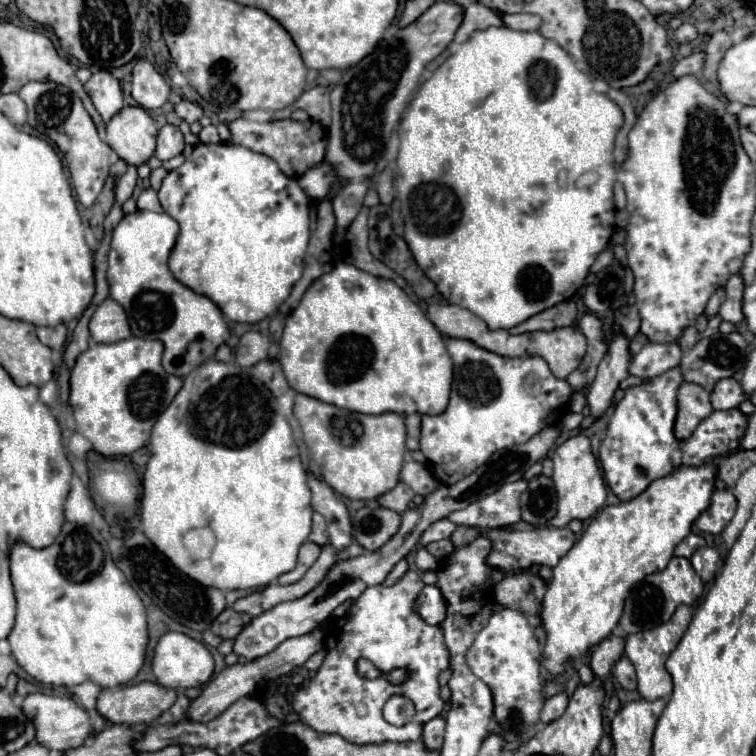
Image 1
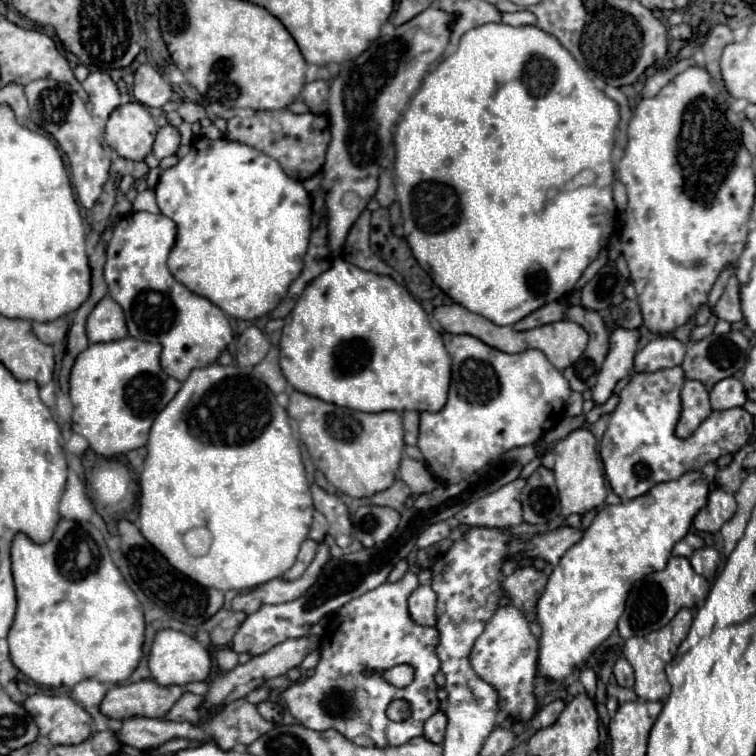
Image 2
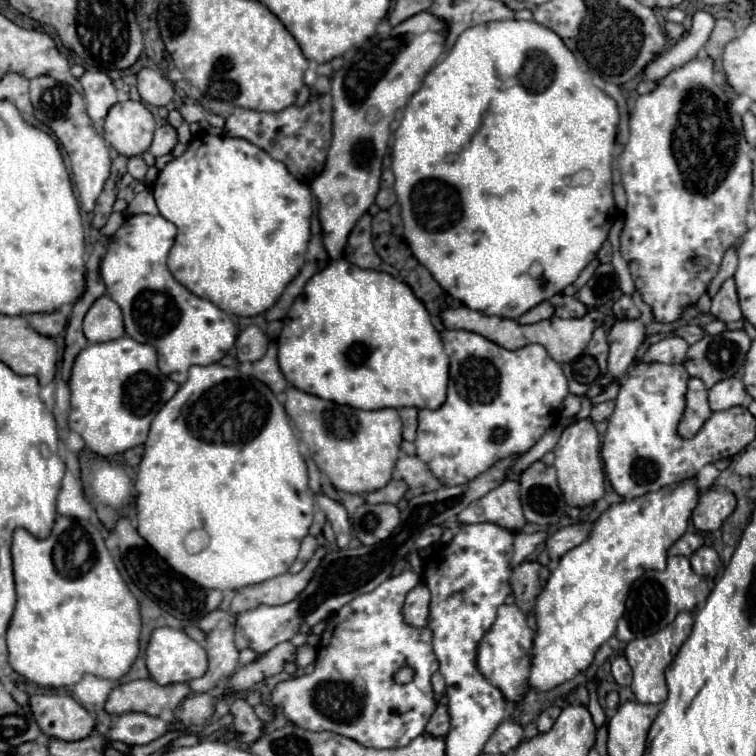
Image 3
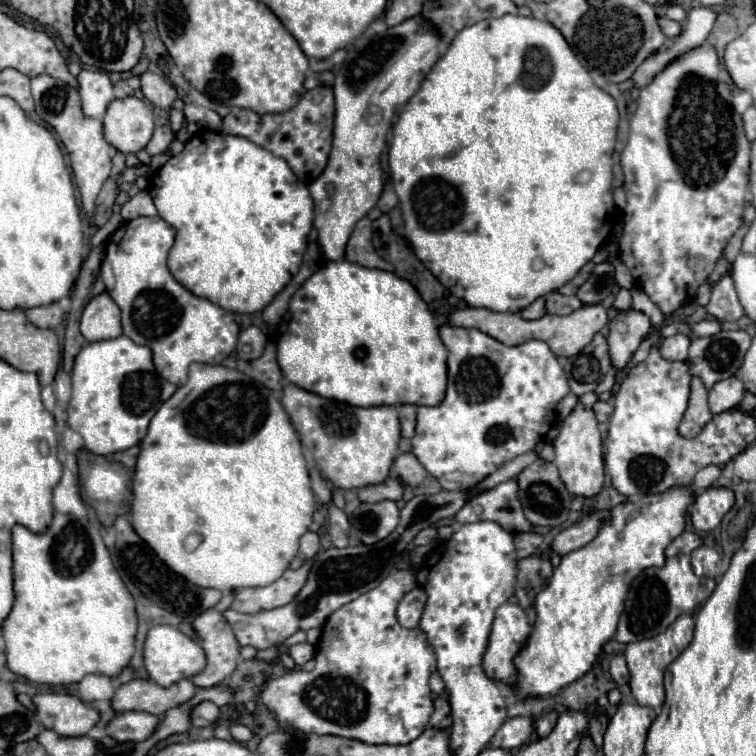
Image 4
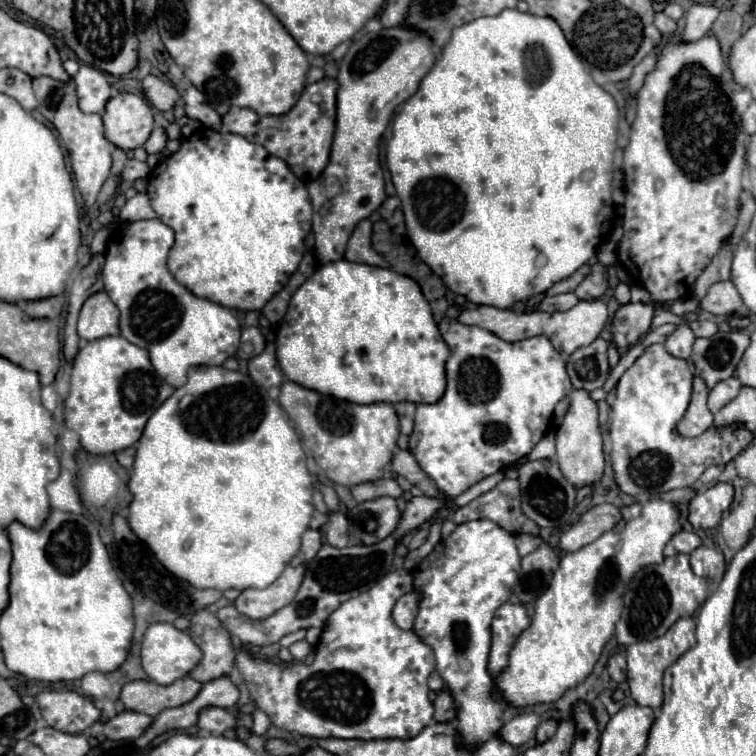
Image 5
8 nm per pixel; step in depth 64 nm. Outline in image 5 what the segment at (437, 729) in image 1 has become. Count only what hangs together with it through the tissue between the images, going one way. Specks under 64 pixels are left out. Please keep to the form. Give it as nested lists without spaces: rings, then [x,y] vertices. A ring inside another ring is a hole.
[[[448,690],[438,692],[438,698],[434,700],[434,720],[446,724],[446,722],[452,722],[454,718],[456,718],[456,708],[450,692]]]

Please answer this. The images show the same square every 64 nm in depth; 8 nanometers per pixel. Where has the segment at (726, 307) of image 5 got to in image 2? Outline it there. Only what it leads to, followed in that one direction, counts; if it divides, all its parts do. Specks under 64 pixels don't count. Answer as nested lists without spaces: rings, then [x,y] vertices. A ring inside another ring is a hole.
[[[734,274],[730,276],[722,298],[718,300],[718,304],[714,308],[714,314],[720,320],[726,320],[730,324],[742,320],[742,310],[740,310],[740,282],[736,280]]]

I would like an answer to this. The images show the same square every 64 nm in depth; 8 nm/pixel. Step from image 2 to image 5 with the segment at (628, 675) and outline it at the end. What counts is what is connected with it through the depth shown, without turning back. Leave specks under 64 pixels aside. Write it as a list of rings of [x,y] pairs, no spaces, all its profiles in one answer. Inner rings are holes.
[[[624,654],[610,656],[608,672],[610,672],[610,678],[614,682],[624,682],[626,680],[626,658],[624,658]]]

